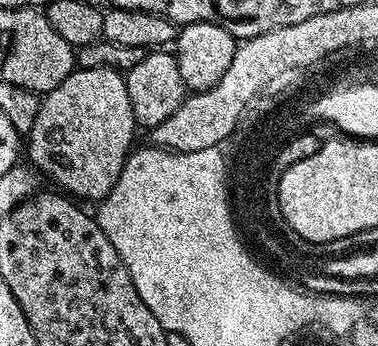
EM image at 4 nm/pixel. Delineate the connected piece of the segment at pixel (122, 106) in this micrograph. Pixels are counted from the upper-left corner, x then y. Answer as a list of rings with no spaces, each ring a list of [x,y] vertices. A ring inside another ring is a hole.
[[[77,68],[55,90],[44,93],[35,126],[27,134],[28,163],[42,177],[50,176],[62,193],[81,202],[100,202],[119,182],[125,158],[134,147],[133,128],[124,75],[116,68]]]

